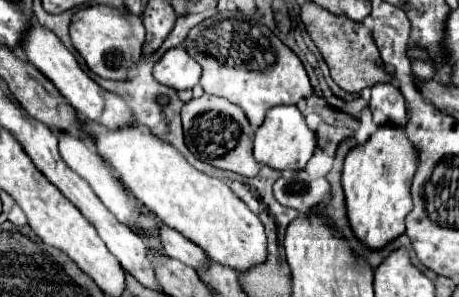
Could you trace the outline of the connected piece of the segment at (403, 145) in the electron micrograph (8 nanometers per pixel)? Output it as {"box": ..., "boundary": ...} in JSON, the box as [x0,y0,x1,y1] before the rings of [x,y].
{"box":[342,124,418,248],"boundary":[[[398,124],[378,126],[364,144],[358,144],[348,152],[342,174],[348,220],[354,234],[366,246],[382,248],[406,230],[404,218],[412,210],[410,182],[416,166],[418,150],[410,142],[406,130]]]}

